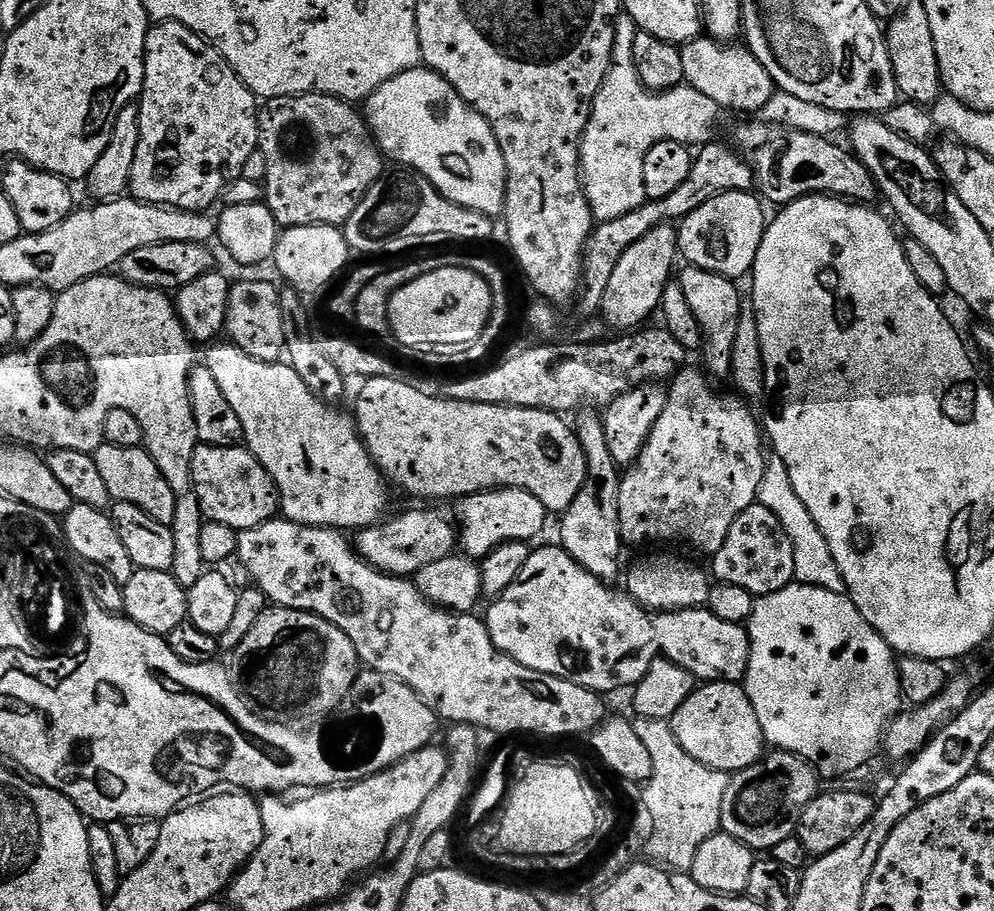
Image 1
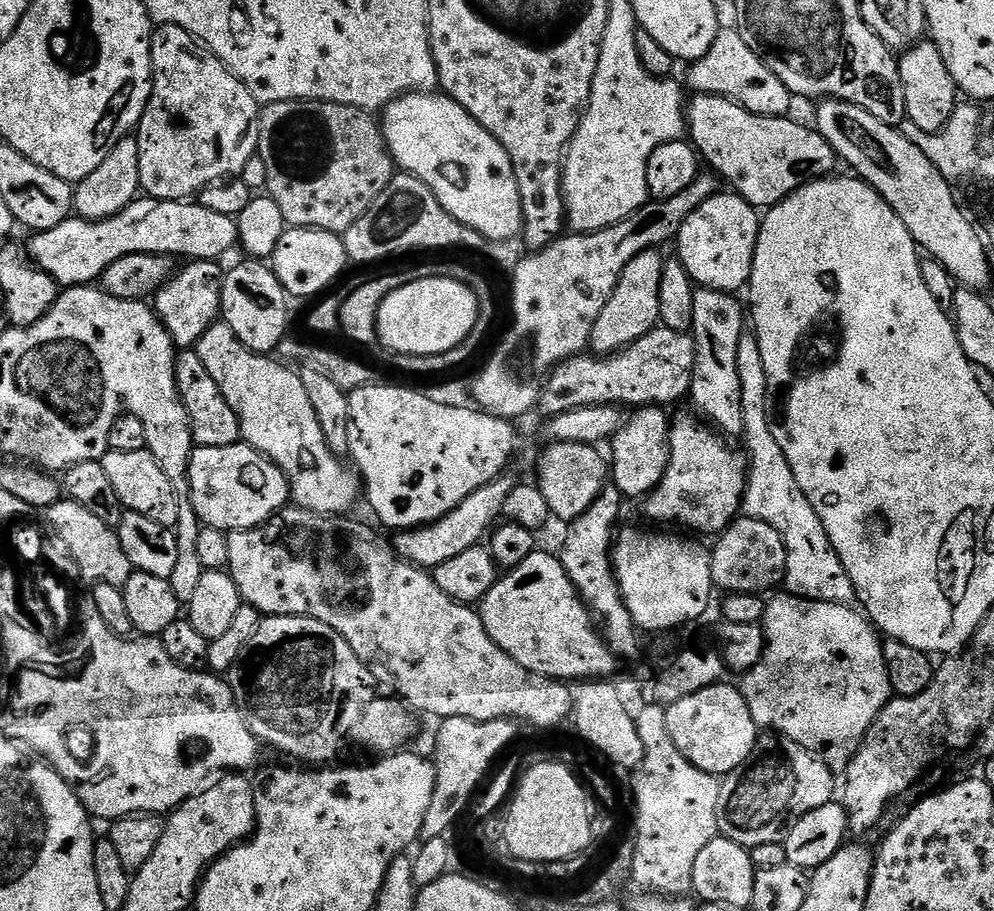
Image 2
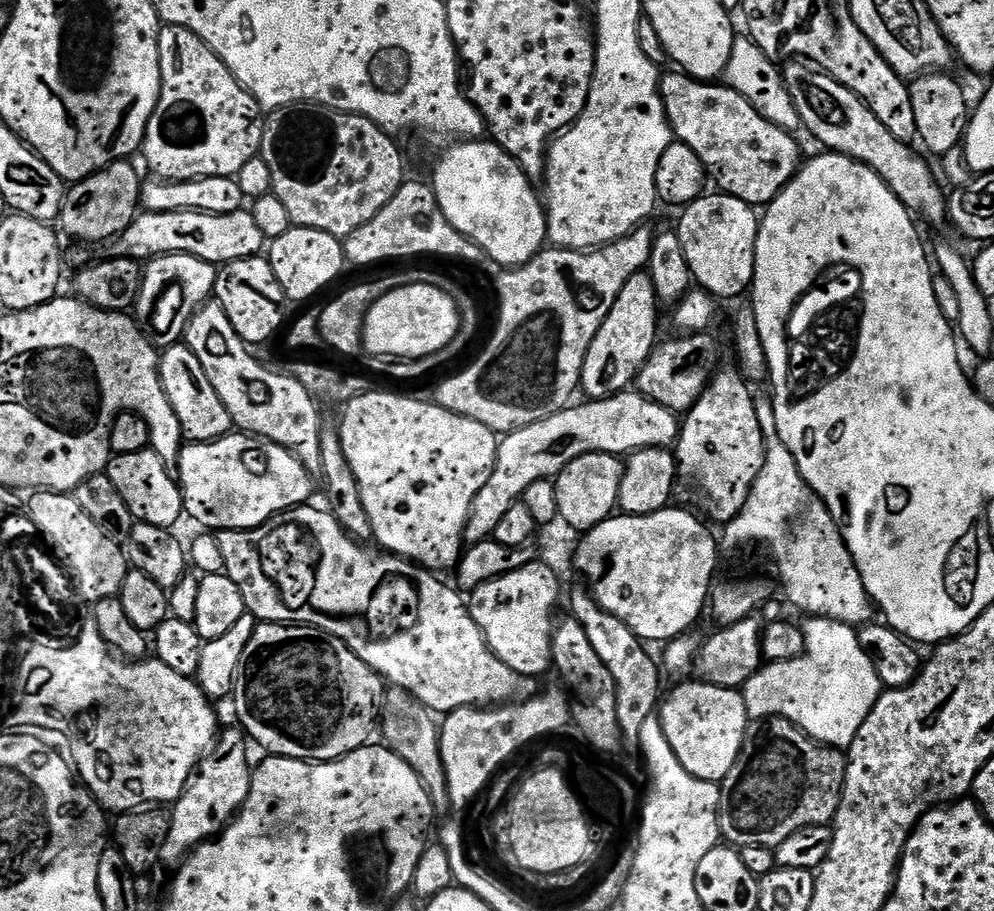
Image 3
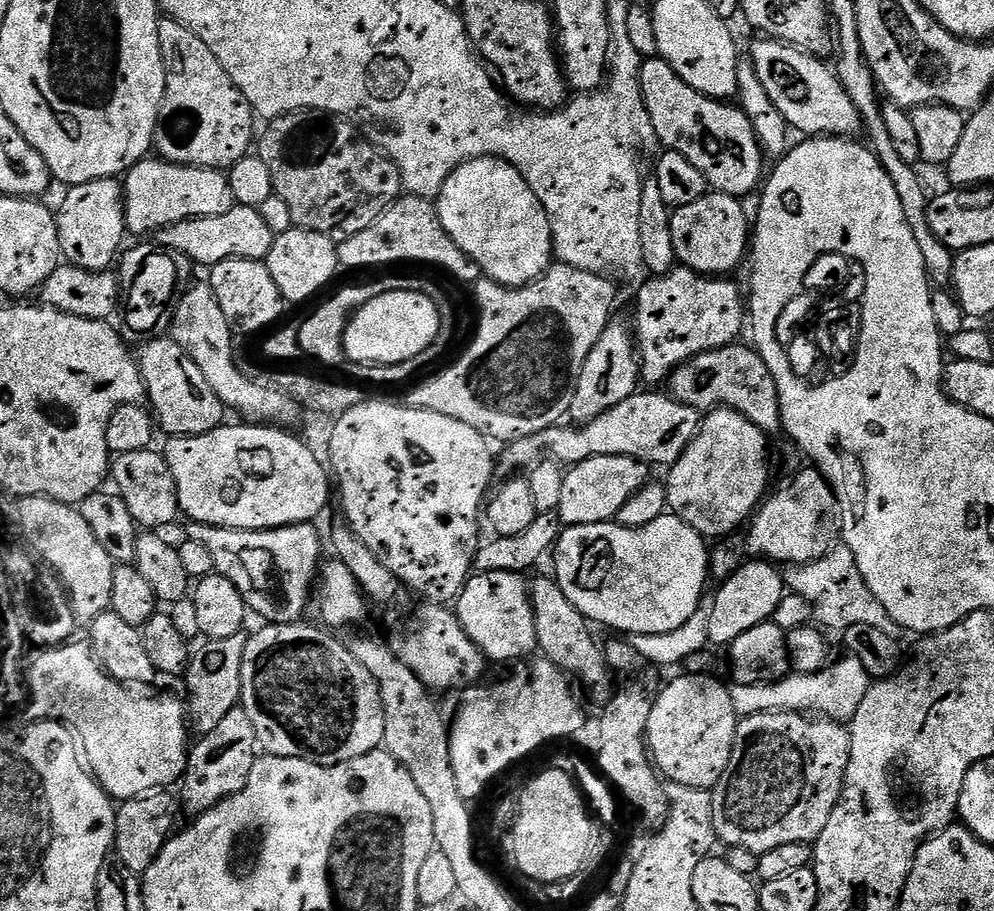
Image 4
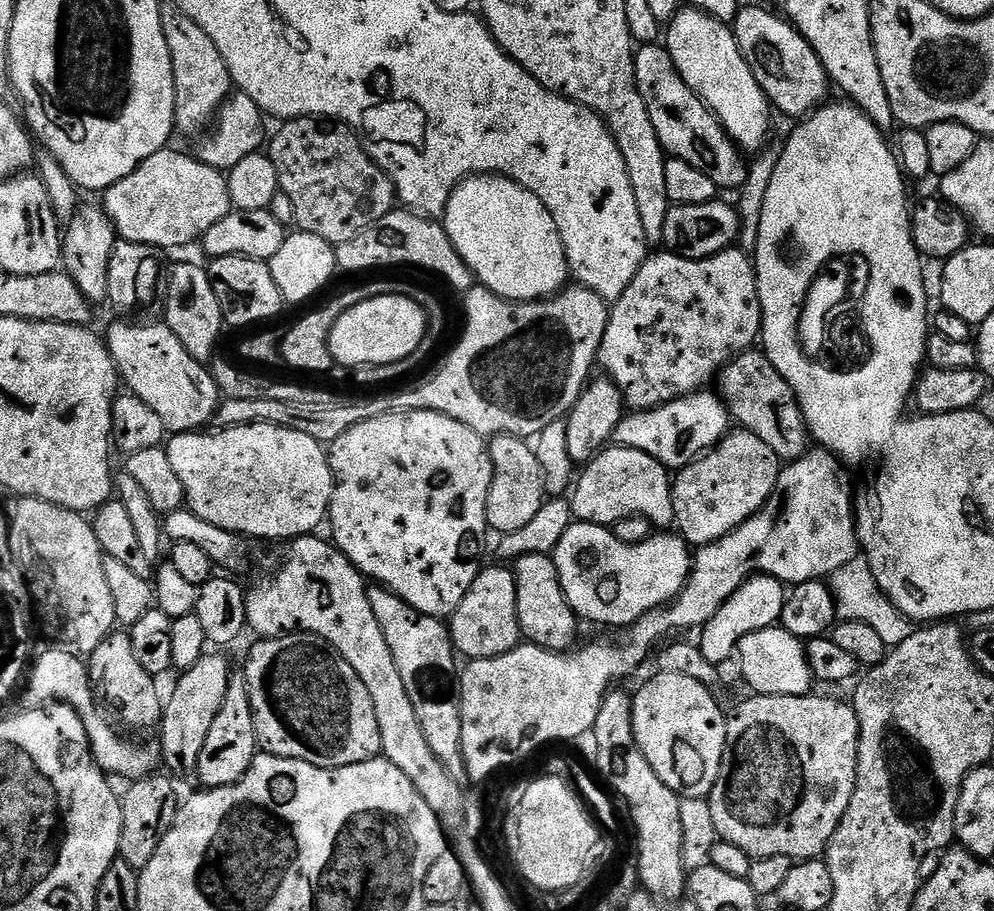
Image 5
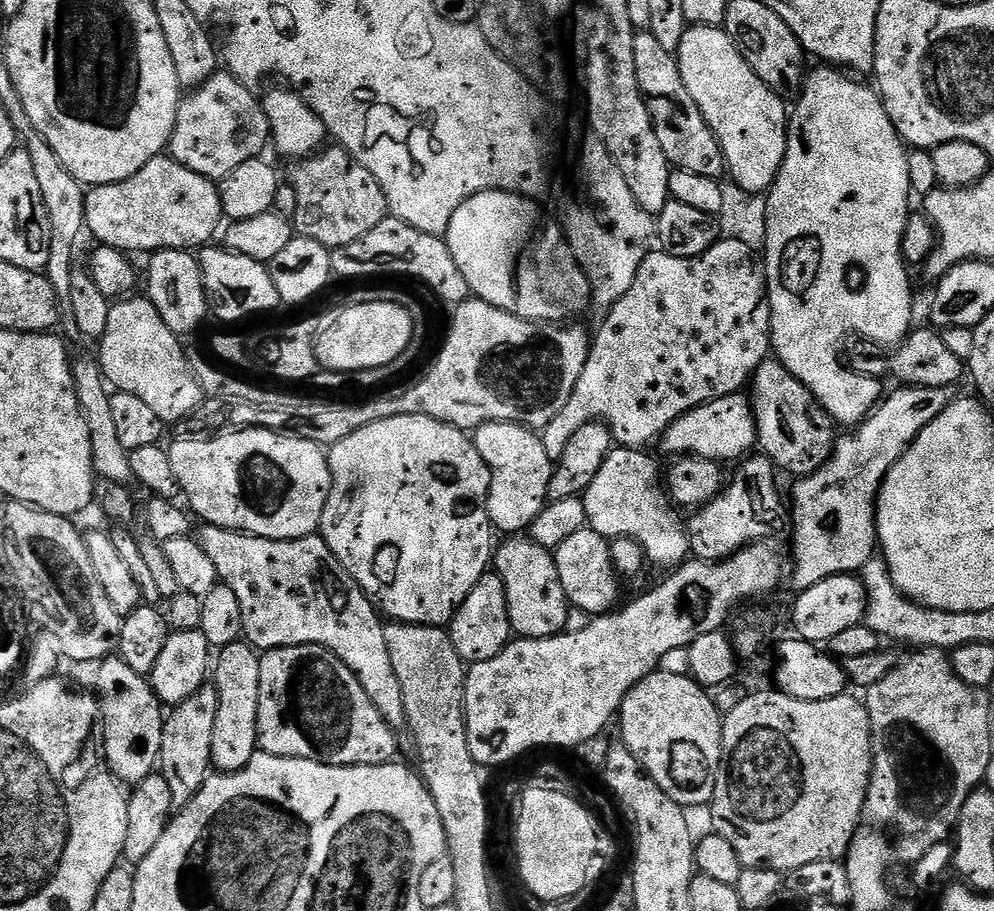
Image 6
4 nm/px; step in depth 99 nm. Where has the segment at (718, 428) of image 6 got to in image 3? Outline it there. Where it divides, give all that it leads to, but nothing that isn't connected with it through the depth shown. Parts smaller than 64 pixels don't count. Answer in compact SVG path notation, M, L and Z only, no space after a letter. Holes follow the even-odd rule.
M625 390L617 396L608 396L605 400L588 400L583 403L573 403L558 414L550 414L550 418L542 418L542 422L522 426L518 430L507 433L497 443L496 469L492 471L490 478L486 478L486 486L482 486L482 490L478 490L474 498L468 515L468 525L464 528L463 543L465 545L477 544L489 539L494 526L498 526L498 521L506 514L506 510L510 510L510 506L514 504L521 503L524 492L530 490L534 482L552 480L559 476L566 465L574 462L574 458L595 452L623 457L625 454L631 454L643 448L668 448L675 445L676 437L680 434L681 421L677 413L666 410L666 406L658 406L658 402L646 398L635 390Z

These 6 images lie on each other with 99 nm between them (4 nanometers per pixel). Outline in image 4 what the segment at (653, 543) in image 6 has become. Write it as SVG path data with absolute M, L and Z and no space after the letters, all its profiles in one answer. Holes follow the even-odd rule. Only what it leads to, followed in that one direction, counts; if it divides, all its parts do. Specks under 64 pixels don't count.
M629 456L586 458L564 473L558 515L565 525L602 524L611 521L641 488L649 483L649 465Z

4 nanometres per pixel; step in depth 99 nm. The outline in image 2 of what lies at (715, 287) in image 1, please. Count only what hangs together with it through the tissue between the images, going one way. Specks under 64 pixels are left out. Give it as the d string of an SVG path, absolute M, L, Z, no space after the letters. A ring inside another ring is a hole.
M697 287L692 297L694 314L690 335L696 343L696 369L690 401L692 400L693 406L697 408L695 411L713 429L719 430L728 438L736 435L739 437L744 431L744 418L742 382L738 379L738 342L746 331L745 305L740 305L733 293L719 292L713 288Z

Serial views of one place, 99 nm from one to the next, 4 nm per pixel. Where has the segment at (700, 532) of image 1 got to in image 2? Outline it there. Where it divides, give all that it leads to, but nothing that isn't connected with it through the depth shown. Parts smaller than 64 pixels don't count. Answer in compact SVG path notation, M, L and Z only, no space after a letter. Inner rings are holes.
M695 415L692 416L684 416L672 424L666 474L655 490L643 497L642 504L645 514L660 523L657 525L677 524L680 528L715 537L725 532L741 515L749 465L743 451L735 452L727 439L721 438Z

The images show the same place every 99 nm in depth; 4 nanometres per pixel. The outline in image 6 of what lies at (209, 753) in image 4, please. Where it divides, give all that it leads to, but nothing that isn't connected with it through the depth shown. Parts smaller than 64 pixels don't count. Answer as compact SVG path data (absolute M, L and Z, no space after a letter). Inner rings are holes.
M247 642L227 644L214 660L214 687L218 694L218 718L214 718L212 766L217 773L237 772L258 751L258 670L260 656Z

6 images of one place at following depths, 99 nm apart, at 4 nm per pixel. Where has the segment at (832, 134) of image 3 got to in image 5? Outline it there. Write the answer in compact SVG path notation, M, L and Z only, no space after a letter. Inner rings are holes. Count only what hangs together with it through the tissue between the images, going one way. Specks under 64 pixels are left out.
M744 6L736 16L734 31L742 58L746 58L754 78L758 78L758 86L762 86L762 90L768 96L768 103L777 113L785 112L788 116L804 118L815 112L829 99L830 81L818 54L814 54L810 42L806 42L806 38L802 38L802 34L797 28L792 27L783 15L771 16L764 8Z

